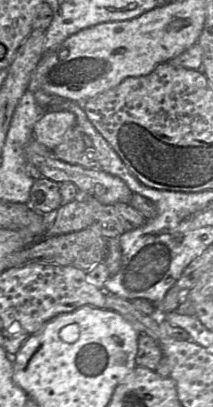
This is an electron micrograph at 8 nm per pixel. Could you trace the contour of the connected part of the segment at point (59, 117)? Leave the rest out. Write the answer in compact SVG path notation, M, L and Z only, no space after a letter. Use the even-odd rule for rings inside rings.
M48 110L34 125L32 139L53 151L75 125L74 113L64 110Z

